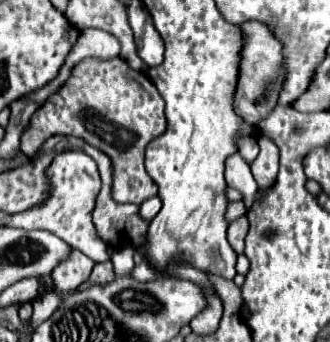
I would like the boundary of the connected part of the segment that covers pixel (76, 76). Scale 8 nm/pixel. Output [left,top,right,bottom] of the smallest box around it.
[20,58,166,204]

